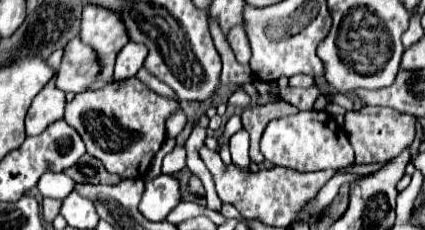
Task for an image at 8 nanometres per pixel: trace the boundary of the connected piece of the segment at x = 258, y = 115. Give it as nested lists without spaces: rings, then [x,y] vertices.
[[[275,102],[275,104],[265,104],[265,106],[251,106],[245,108],[241,112],[243,118],[243,128],[251,134],[251,150],[249,156],[253,162],[263,162],[263,154],[259,152],[259,138],[265,130],[265,126],[275,120],[275,118],[283,118],[283,116],[291,116],[297,114],[299,110],[295,106],[289,106],[287,102]]]

